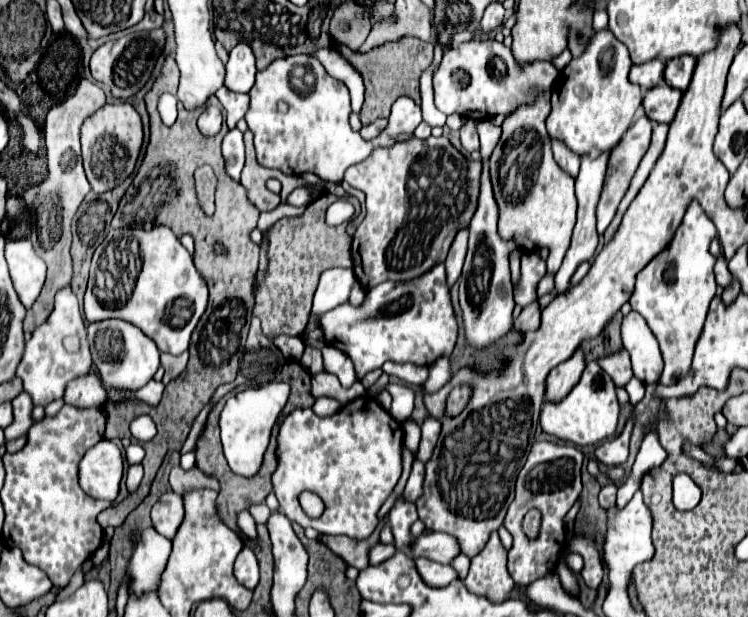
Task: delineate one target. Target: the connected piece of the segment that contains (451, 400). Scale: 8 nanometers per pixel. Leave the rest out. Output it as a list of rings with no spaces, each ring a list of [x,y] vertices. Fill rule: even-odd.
[[[458,386],[458,388],[454,388],[454,392],[448,396],[448,408],[446,408],[448,416],[458,414],[460,408],[462,408],[462,404],[466,404],[468,396],[470,396],[470,388],[468,388],[468,386]]]

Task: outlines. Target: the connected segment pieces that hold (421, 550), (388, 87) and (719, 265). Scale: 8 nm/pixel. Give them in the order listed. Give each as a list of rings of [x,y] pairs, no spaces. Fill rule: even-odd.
[[[424,532],[424,536],[414,540],[412,548],[412,556],[426,556],[440,564],[452,564],[460,552],[458,540],[446,532]]]
[[[400,38],[396,42],[386,42],[378,48],[372,48],[370,52],[362,54],[356,50],[350,50],[348,46],[338,46],[342,50],[342,56],[354,64],[364,78],[366,86],[366,102],[360,112],[362,124],[372,124],[378,118],[390,116],[390,106],[396,102],[398,96],[410,96],[416,104],[420,104],[420,74],[432,64],[434,60],[434,46],[426,44],[422,40],[414,38]]]
[[[722,256],[718,258],[714,272],[716,272],[716,282],[718,282],[718,286],[728,288],[730,282],[732,282],[732,274],[728,272],[728,268],[726,268],[726,260],[722,260]]]

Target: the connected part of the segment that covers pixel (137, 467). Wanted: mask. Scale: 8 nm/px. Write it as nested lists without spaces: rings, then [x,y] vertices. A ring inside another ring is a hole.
[[[134,464],[134,466],[128,468],[128,474],[126,474],[126,486],[128,486],[130,492],[134,492],[134,490],[138,488],[138,484],[140,484],[140,480],[142,480],[142,474],[144,474],[142,464]]]

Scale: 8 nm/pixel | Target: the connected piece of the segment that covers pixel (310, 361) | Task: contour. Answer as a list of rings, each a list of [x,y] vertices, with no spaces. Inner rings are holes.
[[[306,346],[300,364],[302,364],[304,368],[308,368],[310,374],[320,374],[320,372],[324,372],[324,358],[322,358],[322,352],[316,350],[316,348]]]

